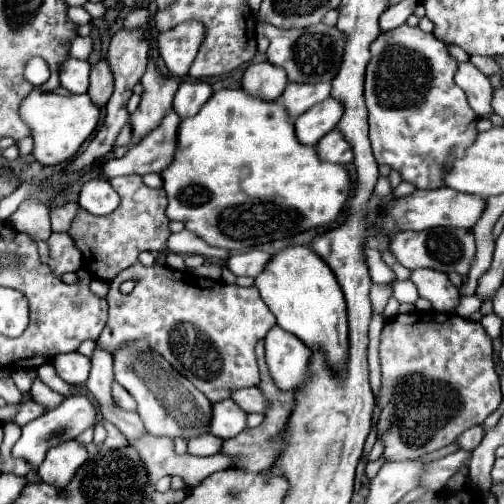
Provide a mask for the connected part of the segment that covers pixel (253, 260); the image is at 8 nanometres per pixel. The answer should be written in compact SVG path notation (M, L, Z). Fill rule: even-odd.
M249 250L243 254L233 254L227 260L227 268L235 274L235 276L259 276L267 262L271 260L271 254L263 252L263 250Z

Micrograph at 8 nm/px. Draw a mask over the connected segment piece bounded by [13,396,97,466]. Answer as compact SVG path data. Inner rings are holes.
M69 396L57 408L49 410L47 414L39 416L37 420L23 426L23 434L17 440L17 444L13 446L13 456L27 460L31 466L39 466L49 448L77 438L81 432L85 432L87 428L91 428L95 424L97 424L97 406L93 404L93 400L87 396Z

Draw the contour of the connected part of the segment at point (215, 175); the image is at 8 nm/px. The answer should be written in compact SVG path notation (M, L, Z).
M223 88L223 90L215 92L207 100L207 104L193 118L181 120L175 160L167 170L161 172L161 176L163 176L163 190L167 192L167 200L169 200L169 206L167 206L169 220L183 222L189 232L203 238L209 246L227 248L231 252L249 250L249 248L265 244L265 242L273 242L273 240L295 236L295 234L305 232L305 230L329 226L341 216L341 212L345 210L345 204L347 204L347 200L351 196L349 172L343 166L335 166L333 162L323 162L323 158L319 158L319 152L315 150L315 146L305 146L305 144L301 144L297 140L295 126L293 126L291 118L287 118L287 110L283 110L283 104L281 102L263 102L261 98L255 98L255 96L247 94L247 92L243 92L243 88Z

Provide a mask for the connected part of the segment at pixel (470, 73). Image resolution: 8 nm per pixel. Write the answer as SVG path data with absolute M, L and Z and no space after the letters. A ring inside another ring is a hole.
M471 62L459 64L455 82L467 94L467 102L473 108L473 112L477 114L477 118L489 118L493 114L493 110L491 110L493 86L491 86L489 78L485 74L481 74Z

